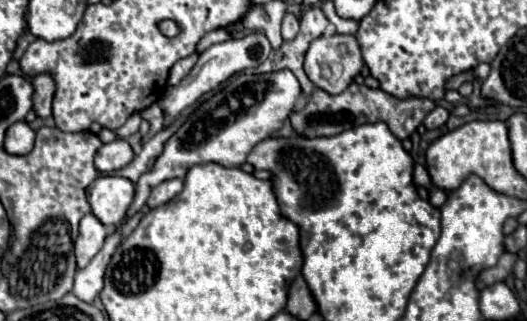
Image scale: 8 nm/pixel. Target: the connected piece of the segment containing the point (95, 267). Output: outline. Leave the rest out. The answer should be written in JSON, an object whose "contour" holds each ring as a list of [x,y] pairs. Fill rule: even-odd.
{"contour":[[[113,229],[105,239],[103,249],[93,257],[93,261],[85,269],[77,271],[75,285],[73,285],[73,295],[75,297],[79,297],[85,303],[93,303],[93,299],[103,289],[105,269],[107,269],[107,265],[111,261],[111,255],[115,253],[119,243],[121,243],[121,233],[119,233],[119,229]]]}

